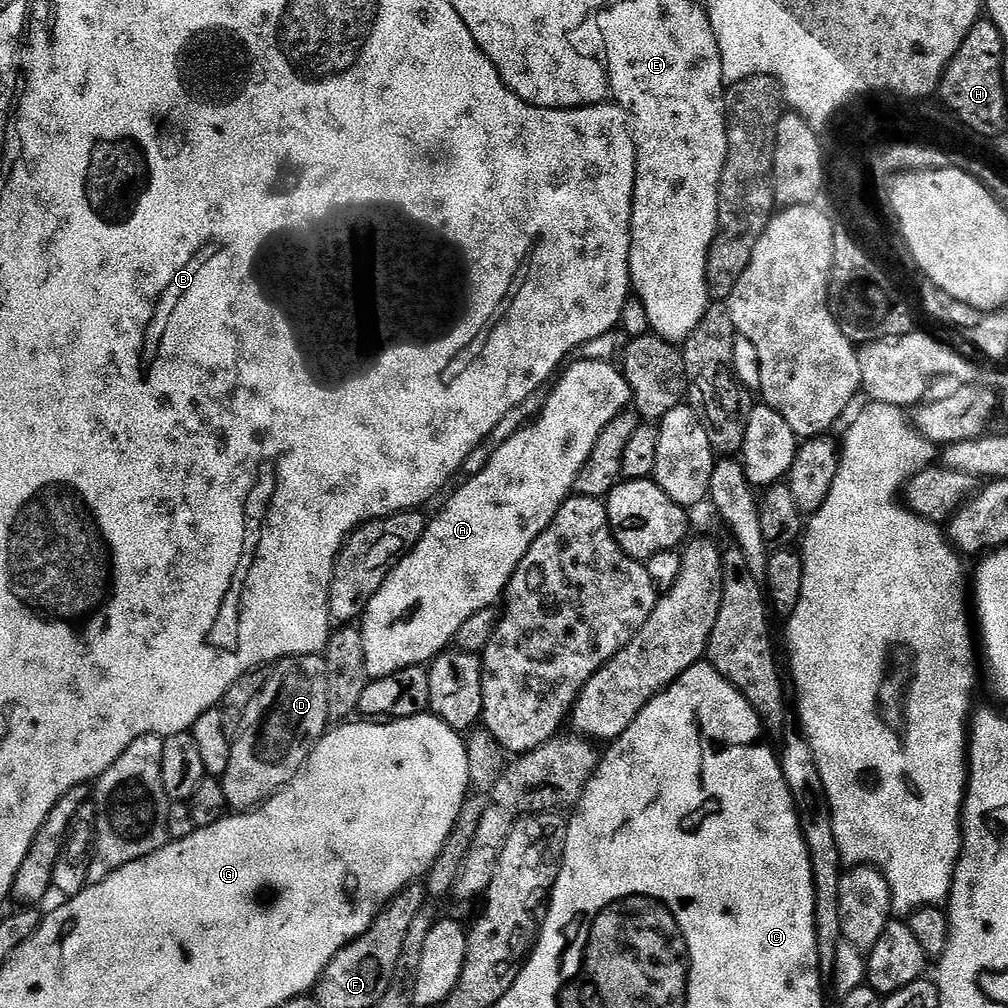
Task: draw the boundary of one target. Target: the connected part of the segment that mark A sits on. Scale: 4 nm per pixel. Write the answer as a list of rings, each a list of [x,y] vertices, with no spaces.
[[[581,359],[575,363],[569,363],[559,373],[560,385],[548,392],[548,401],[540,415],[518,430],[514,438],[498,446],[477,476],[463,481],[464,485],[445,502],[444,509],[427,521],[424,537],[401,558],[386,582],[382,582],[378,594],[370,598],[359,625],[369,677],[427,665],[455,641],[466,618],[474,618],[478,610],[493,607],[503,597],[518,562],[522,562],[526,550],[550,526],[558,509],[575,489],[578,470],[590,458],[598,434],[606,430],[606,422],[614,422],[617,414],[629,407],[632,390],[615,363]]]

